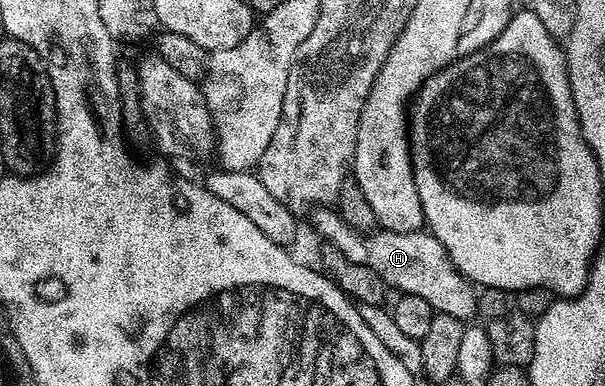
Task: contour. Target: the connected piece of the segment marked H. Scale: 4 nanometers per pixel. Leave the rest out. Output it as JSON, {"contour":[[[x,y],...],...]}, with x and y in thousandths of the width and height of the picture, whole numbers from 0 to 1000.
{"contour":[[[521,536],[512,544],[514,583],[536,617],[536,627],[557,640],[577,681],[608,687],[631,723],[635,741],[646,738],[661,762],[696,764],[696,775],[717,795],[721,811],[749,816],[772,837],[790,813],[792,759],[775,720],[752,689],[744,658],[709,598],[658,604],[628,591],[618,601],[587,596],[567,567],[554,536]]]}

